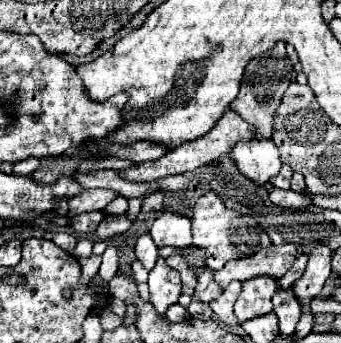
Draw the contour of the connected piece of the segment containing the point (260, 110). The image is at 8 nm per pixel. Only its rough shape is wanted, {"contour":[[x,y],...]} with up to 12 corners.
{"contour":[[285,42],[247,64],[231,102],[255,126],[273,136],[273,118],[291,80]]}

